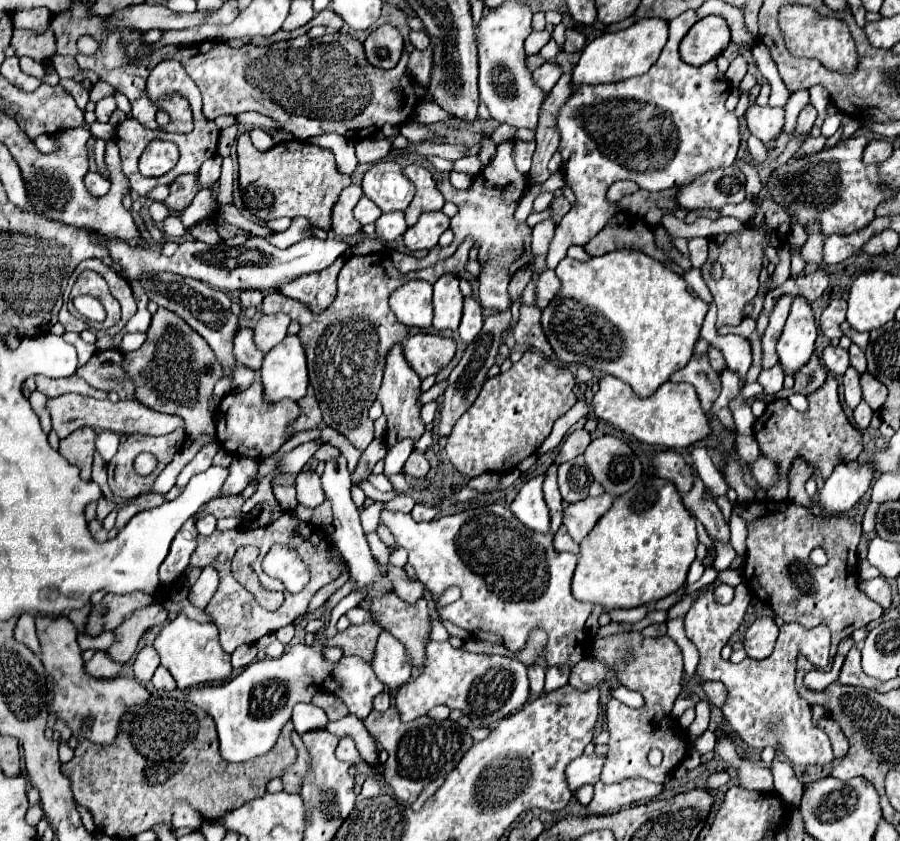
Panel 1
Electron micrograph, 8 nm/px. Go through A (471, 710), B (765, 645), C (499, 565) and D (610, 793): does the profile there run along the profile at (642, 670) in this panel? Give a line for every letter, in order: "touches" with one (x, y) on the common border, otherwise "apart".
A: apart
B: apart
C: touches (589, 647)
D: touches (633, 778)

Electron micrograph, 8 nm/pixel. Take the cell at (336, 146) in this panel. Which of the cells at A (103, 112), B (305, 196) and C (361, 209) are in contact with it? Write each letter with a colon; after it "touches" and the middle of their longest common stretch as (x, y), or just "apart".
A: apart
B: touches (334, 156)
C: apart

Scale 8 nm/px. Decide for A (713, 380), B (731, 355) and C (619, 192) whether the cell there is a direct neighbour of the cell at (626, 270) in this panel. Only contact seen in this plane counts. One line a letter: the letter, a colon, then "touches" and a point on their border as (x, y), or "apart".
A: touches (682, 367)
B: touches (703, 321)
C: apart

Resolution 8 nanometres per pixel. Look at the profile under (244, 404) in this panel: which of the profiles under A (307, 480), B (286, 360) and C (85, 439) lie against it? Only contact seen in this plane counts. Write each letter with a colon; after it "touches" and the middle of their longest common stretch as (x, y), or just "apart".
A: apart
B: touches (274, 401)
C: apart

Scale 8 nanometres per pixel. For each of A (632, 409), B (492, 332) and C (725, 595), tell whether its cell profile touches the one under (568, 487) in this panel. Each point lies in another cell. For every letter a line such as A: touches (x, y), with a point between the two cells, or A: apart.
A: apart
B: apart
C: apart

